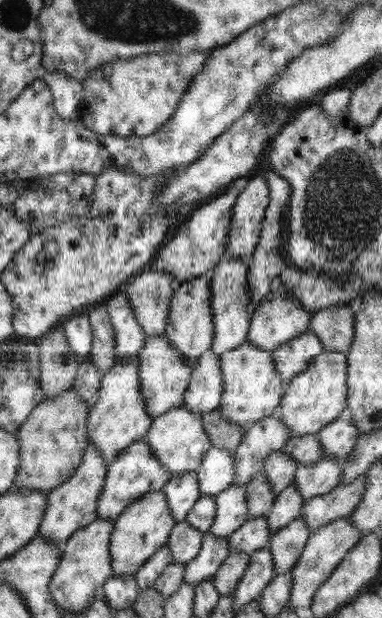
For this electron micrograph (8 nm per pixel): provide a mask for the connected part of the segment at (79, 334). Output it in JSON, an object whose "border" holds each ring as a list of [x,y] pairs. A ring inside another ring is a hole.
{"border":[[[88,315],[74,316],[60,327],[63,329],[70,350],[76,354],[78,362],[84,362],[84,358],[92,350],[92,341],[94,341]]]}

